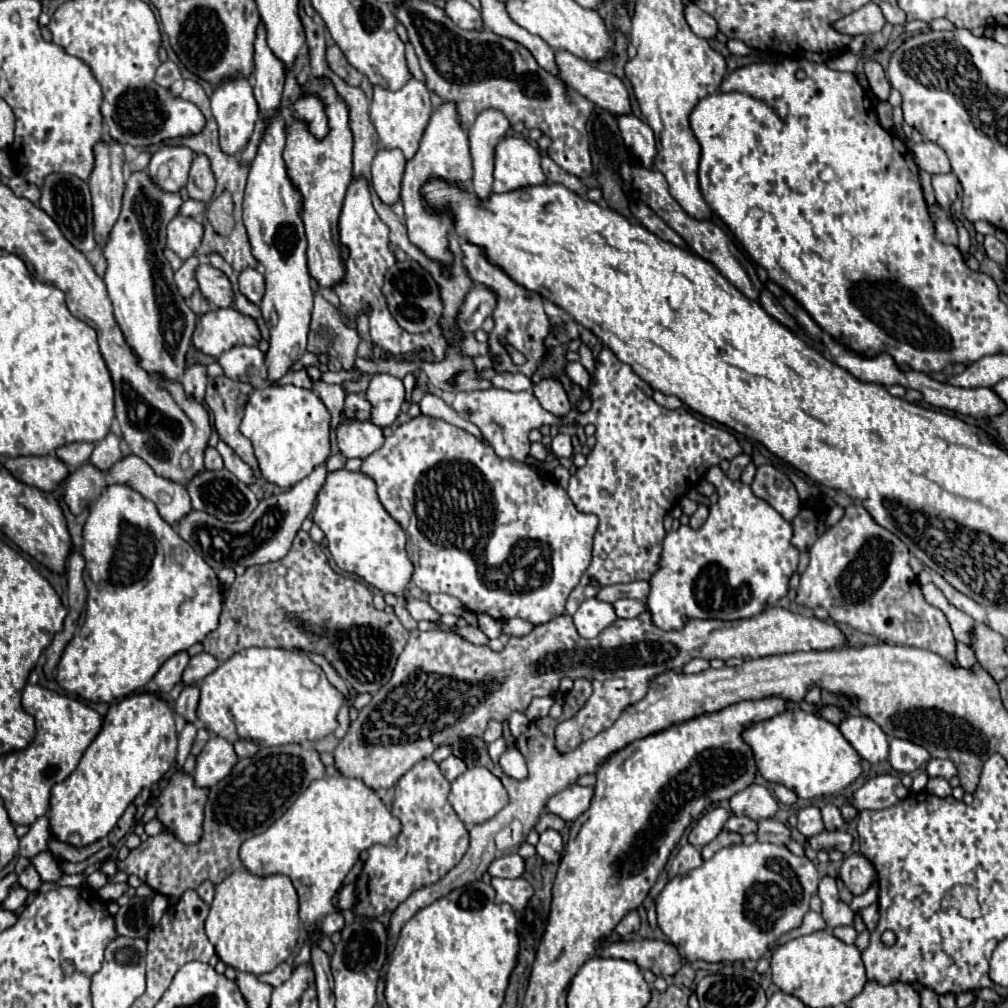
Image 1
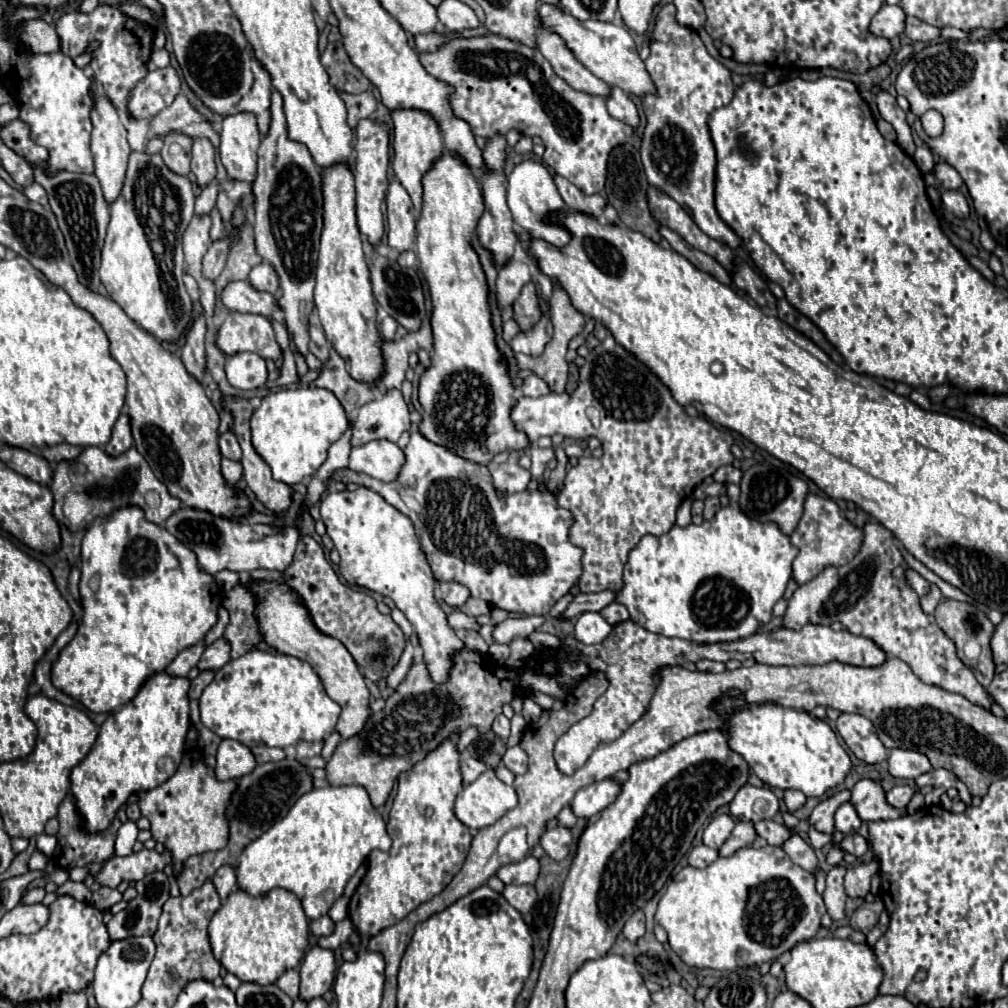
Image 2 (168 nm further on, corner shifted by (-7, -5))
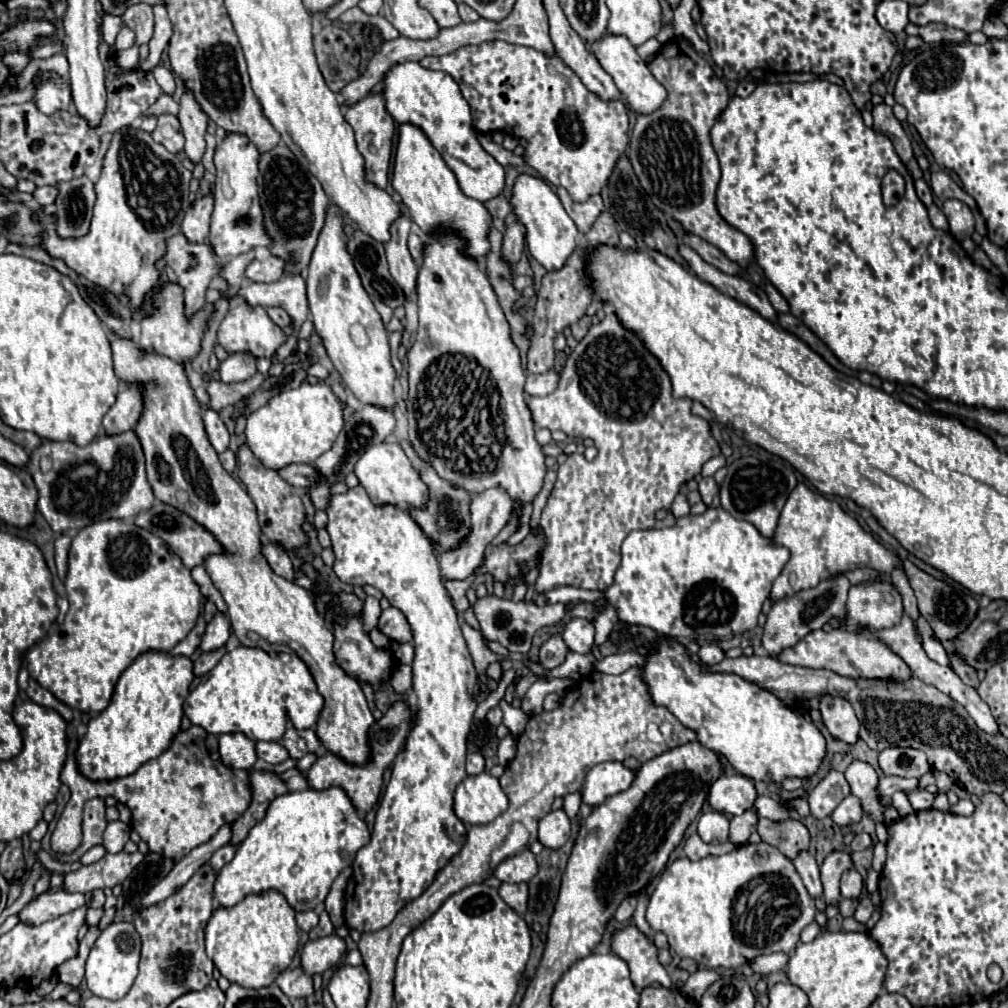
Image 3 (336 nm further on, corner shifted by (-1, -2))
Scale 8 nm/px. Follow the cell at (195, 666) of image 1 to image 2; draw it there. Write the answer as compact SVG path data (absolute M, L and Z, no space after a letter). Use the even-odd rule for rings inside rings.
M218 639L210 647L206 647L206 651L198 663L198 669L200 671L208 671L208 669L218 671L228 661L230 661L230 645L226 643L226 639Z

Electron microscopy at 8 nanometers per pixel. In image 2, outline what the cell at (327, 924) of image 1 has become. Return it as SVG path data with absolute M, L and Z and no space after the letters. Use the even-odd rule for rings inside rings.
M328 915L312 921L312 925L310 925L310 929L312 929L312 933L314 933L316 937L332 935L332 933L334 933L334 927L336 927L336 925L334 925L334 921L332 921Z

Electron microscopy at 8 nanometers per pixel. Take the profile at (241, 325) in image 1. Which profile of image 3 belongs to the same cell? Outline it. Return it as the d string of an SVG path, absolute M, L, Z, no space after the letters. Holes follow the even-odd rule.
M238 302L234 308L228 310L220 328L218 328L218 342L226 352L250 352L256 358L272 358L274 352L286 342L286 334L276 326L264 308L250 306L246 302Z

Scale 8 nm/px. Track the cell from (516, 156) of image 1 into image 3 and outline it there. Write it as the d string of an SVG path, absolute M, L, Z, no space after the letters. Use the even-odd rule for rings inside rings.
M522 174L514 184L514 214L526 226L526 246L534 260L538 260L546 270L558 270L566 264L568 256L576 250L578 230L572 218L566 214L560 198L552 192L552 188L534 176Z

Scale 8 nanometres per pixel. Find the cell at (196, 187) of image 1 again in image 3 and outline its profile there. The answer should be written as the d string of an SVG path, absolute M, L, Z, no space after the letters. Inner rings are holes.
M186 90L180 98L180 112L178 112L178 120L182 124L182 134L186 138L184 144L184 152L192 162L200 162L202 154L204 154L204 134L208 128L208 116L206 112L200 108L200 104L194 100L194 94L190 90Z

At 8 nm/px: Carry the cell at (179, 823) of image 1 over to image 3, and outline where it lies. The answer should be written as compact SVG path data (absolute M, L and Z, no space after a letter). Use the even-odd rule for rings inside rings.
M72 724L66 730L68 738L68 758L60 772L62 784L70 788L70 800L64 812L58 818L56 830L52 832L50 846L56 854L70 854L82 842L82 818L86 800L98 796L114 796L122 804L126 804L132 812L130 828L140 834L140 838L148 844L150 852L164 854L166 858L182 860L192 848L210 840L222 824L234 822L250 804L250 780L246 780L248 770L226 768L222 762L214 762L206 750L204 738L206 732L198 726L190 726L188 730L180 730L170 748L162 752L162 756L148 760L138 768L138 772L116 778L116 780L90 780L80 774L76 764L76 748L78 748L78 732Z

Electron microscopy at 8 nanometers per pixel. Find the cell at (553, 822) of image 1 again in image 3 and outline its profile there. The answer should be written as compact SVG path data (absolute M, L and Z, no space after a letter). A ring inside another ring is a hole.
M572 792L572 794L564 796L564 810L570 818L574 818L578 814L580 804L582 804L582 792Z

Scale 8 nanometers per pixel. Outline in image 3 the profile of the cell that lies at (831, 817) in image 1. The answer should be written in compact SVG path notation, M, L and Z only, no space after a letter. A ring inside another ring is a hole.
M850 794L848 798L844 798L838 808L832 812L832 820L838 824L838 826L850 826L850 824L856 824L860 822L864 810L862 810L862 802Z

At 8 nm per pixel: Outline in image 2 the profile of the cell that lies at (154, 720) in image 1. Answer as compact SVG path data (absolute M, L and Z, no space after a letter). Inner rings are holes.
M158 673L142 685L138 695L130 703L120 707L120 711L112 713L102 723L94 747L90 749L86 759L70 773L70 793L76 799L76 811L80 811L84 831L96 833L108 829L112 825L112 819L116 817L116 811L128 801L130 795L134 795L136 791L150 791L176 773L176 767L184 757L184 739L190 729L188 687L190 681L186 677L170 677L166 673Z

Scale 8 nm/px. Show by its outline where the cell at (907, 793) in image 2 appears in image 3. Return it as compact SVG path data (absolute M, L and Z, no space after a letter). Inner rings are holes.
M920 790L920 792L908 794L908 800L910 800L912 808L914 808L916 812L920 812L920 810L930 810L930 806L932 806L932 802L934 802L936 796L938 796L938 792L936 792L936 794L930 794L930 792L926 792L926 790Z

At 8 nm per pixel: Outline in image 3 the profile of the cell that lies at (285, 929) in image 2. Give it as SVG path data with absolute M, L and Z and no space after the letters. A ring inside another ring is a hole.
M268 890L264 894L250 894L242 902L238 902L232 908L216 908L208 920L206 926L206 952L208 958L214 962L214 966L220 970L220 974L230 980L240 984L242 988L266 988L270 986L280 972L284 972L296 950L298 950L298 926L294 920L294 910L286 902L286 898L276 892Z

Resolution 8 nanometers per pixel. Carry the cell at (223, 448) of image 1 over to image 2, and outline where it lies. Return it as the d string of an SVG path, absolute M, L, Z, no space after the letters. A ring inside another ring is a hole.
M232 431L220 435L220 453L224 457L232 459L232 461L240 461L242 451L240 451L240 445L238 445L238 441L236 441L236 437L234 437Z

